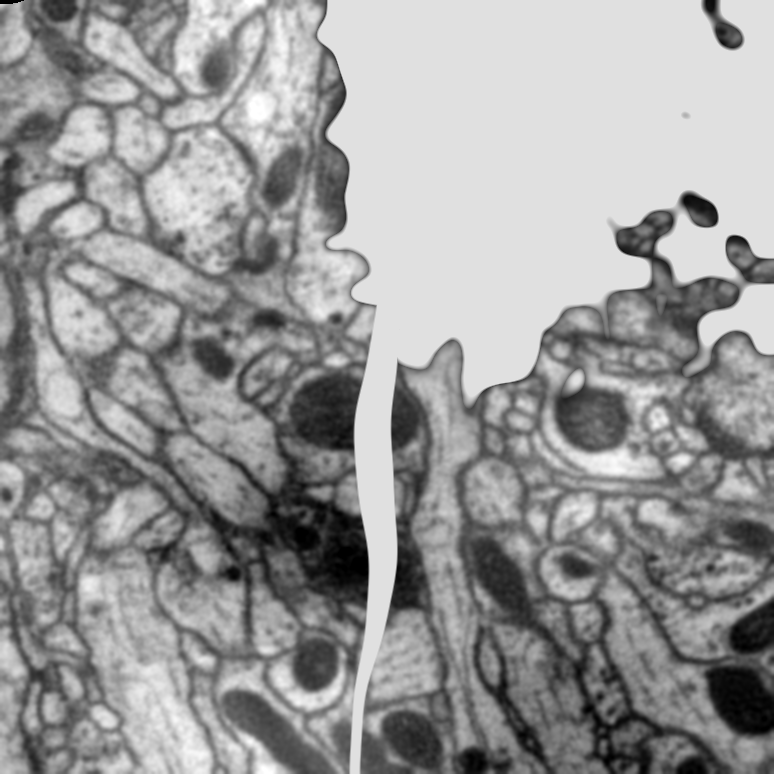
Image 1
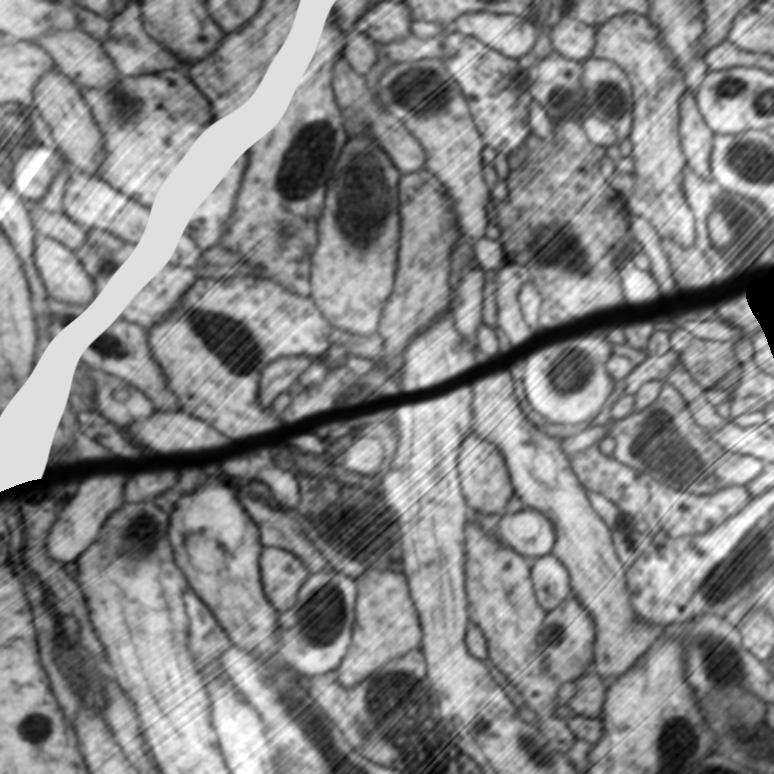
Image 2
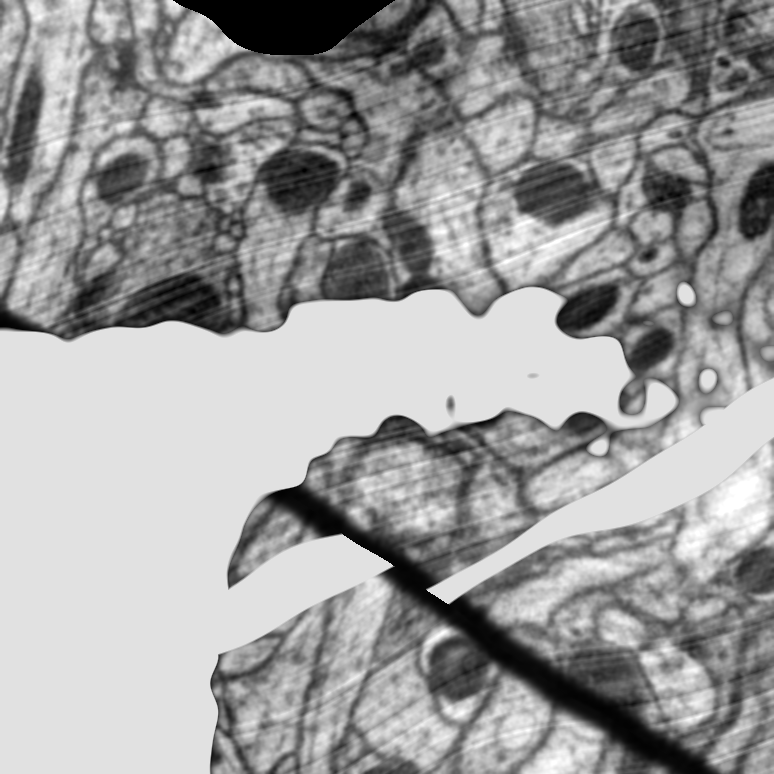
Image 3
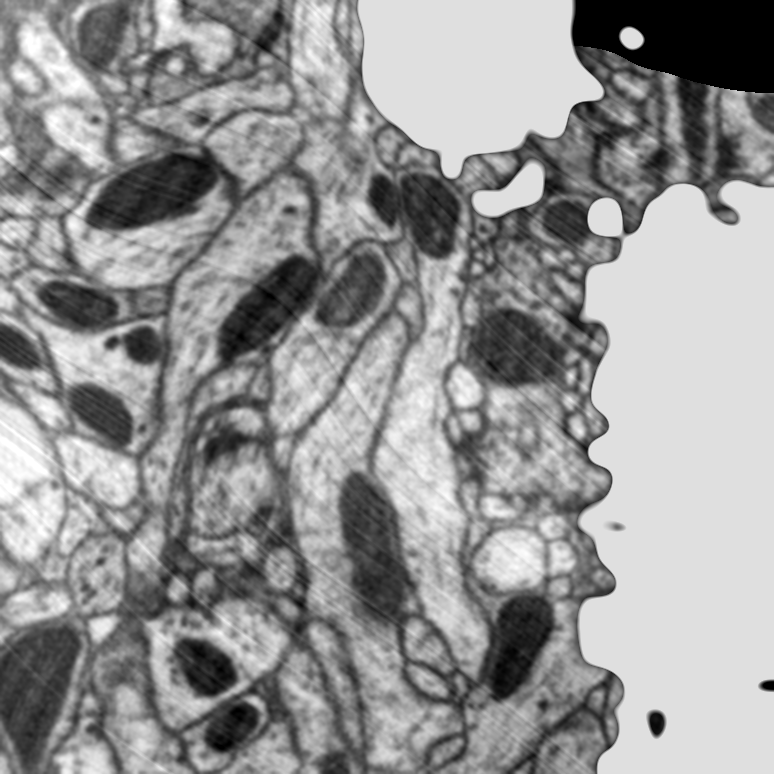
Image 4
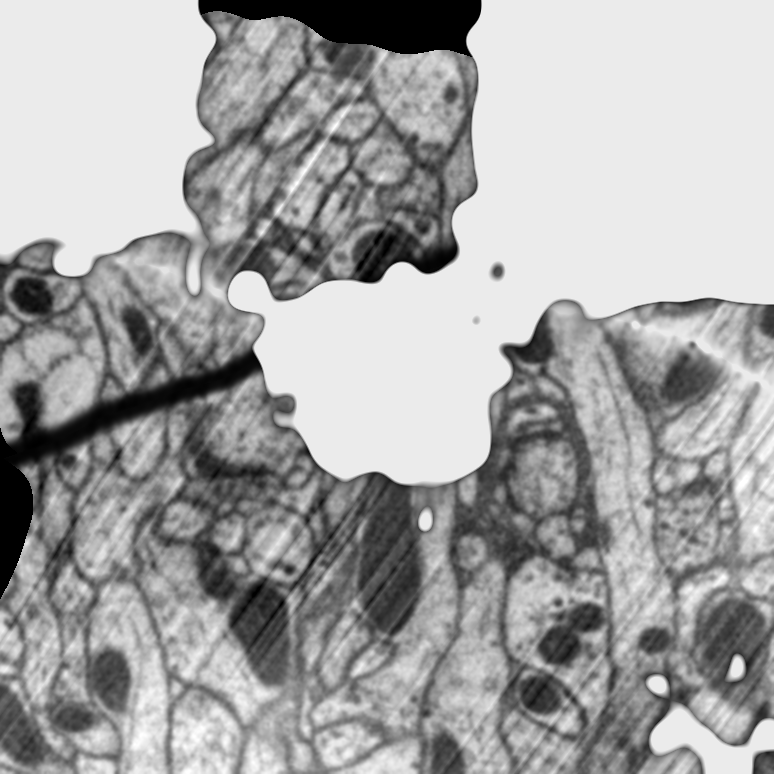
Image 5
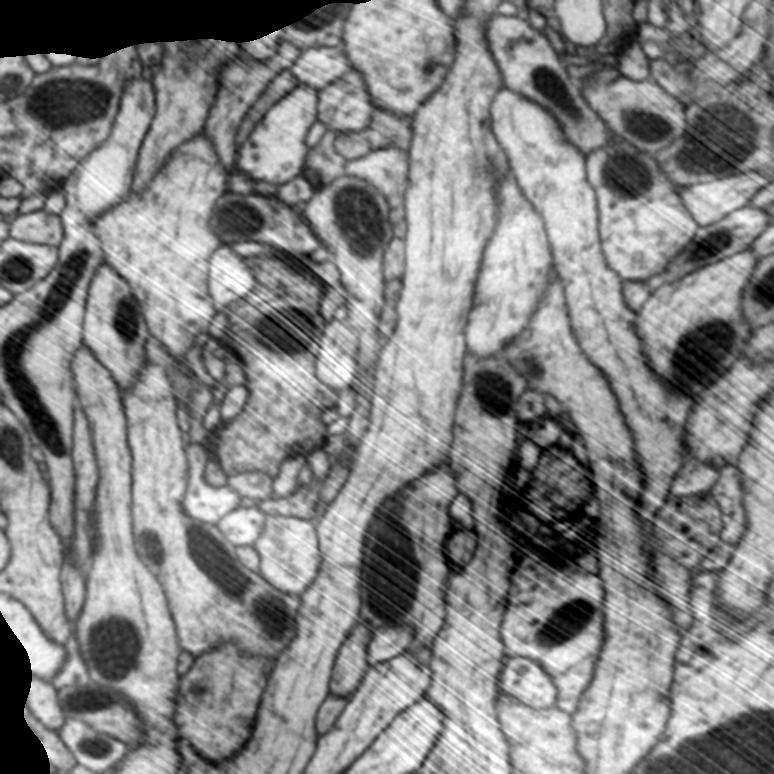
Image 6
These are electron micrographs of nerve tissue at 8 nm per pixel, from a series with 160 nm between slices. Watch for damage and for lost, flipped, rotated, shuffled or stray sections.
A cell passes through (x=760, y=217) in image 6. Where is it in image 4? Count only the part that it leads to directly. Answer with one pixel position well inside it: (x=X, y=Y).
(x=73, y=300)

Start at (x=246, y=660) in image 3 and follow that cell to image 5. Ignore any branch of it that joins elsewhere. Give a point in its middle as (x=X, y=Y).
(x=374, y=655)

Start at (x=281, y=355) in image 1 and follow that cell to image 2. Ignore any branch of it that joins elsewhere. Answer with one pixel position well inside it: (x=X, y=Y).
(x=280, y=377)

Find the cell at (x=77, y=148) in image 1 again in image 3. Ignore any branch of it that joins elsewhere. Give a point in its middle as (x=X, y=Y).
(x=675, y=161)

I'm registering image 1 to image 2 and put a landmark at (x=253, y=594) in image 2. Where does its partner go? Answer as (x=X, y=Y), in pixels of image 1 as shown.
(x=247, y=641)

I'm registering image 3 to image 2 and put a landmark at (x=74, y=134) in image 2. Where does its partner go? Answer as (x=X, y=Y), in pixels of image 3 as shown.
(x=593, y=210)

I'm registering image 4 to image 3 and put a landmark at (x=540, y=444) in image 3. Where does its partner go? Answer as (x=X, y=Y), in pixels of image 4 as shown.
(x=152, y=445)

